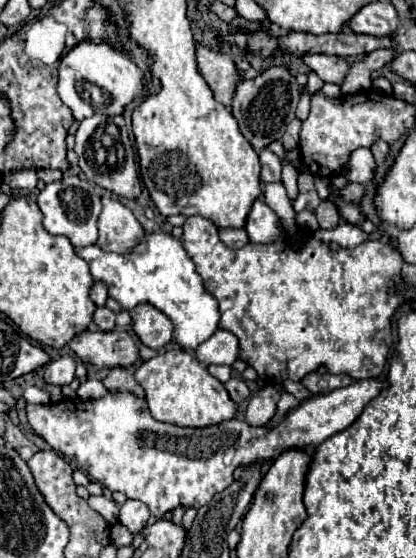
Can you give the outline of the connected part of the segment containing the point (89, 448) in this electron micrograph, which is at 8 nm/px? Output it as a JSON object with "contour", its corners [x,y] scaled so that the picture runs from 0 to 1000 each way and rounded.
{"contour":[[[877,677],[858,681],[829,695],[800,699],[791,706],[767,706],[733,717],[719,731],[700,735],[666,767],[613,767],[584,753],[546,753],[526,763],[502,767],[430,767],[416,760],[382,756],[363,746],[349,713],[329,713],[310,703],[262,703],[243,717],[151,717],[137,724],[65,724],[65,753],[79,771],[113,789],[113,796],[156,814],[161,821],[185,828],[185,839],[209,846],[243,871],[257,871],[267,882],[296,882],[305,892],[339,896],[358,907],[373,928],[397,925],[425,907],[445,910],[483,910],[493,907],[522,882],[541,878],[560,864],[560,842],[570,835],[599,828],[642,828],[675,814],[690,803],[743,803],[767,799],[791,781],[829,771],[853,756],[853,749],[873,738],[873,731],[930,692],[930,681],[916,677]]]}

